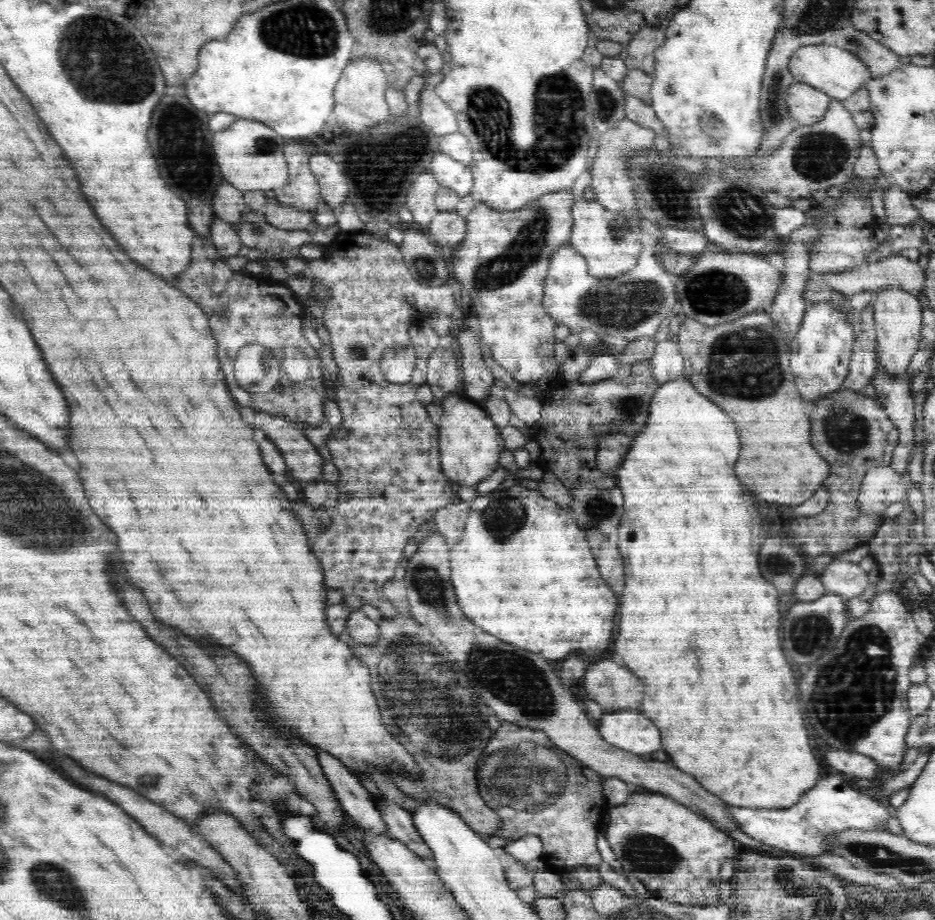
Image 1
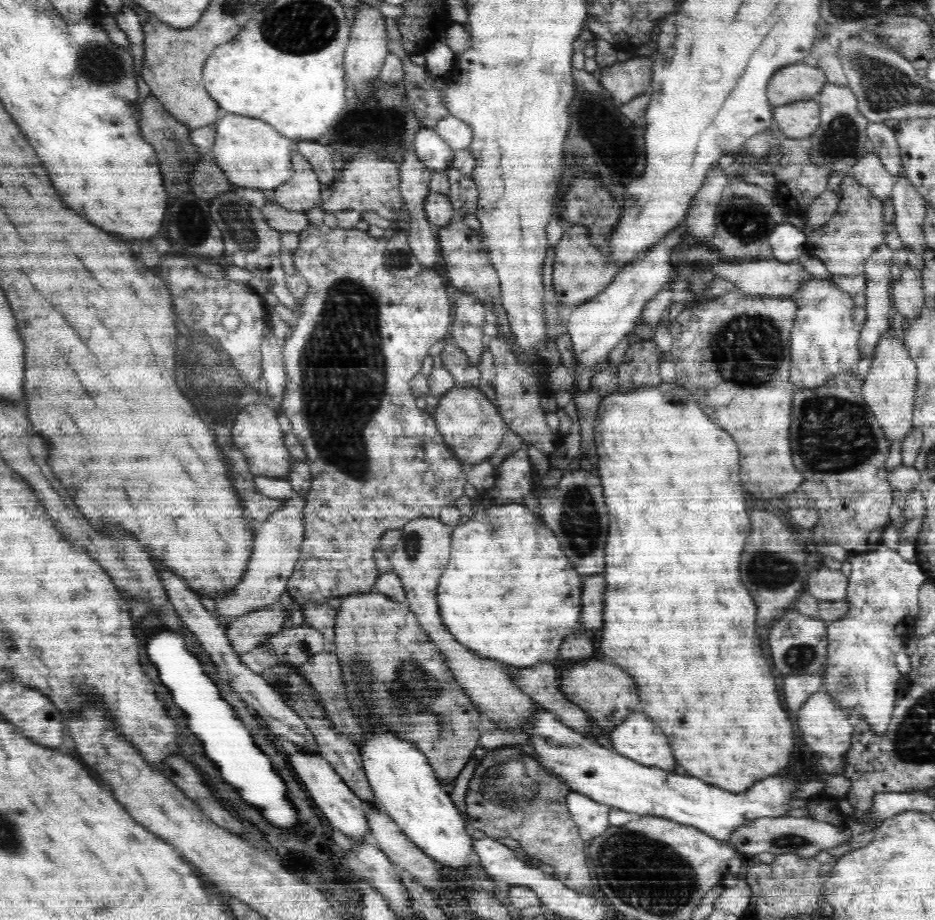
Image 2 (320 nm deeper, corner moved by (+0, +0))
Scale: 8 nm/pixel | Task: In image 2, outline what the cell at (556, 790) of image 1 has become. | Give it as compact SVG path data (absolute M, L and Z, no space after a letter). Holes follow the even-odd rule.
M501 746L488 749L485 756L476 765L474 776L469 781L465 794L467 805L468 825L476 830L482 830L486 836L497 838L512 838L521 844L522 850L532 858L554 868L553 875L568 888L584 894L591 894L594 880L588 870L586 854L584 854L584 839L579 833L577 824L569 813L566 796L571 790L566 787L566 782L560 781L558 776L544 767L540 761L531 757L527 749L517 746Z

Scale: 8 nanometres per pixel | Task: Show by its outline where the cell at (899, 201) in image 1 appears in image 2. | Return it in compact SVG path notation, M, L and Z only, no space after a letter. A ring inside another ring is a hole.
M868 152L866 156L862 156L850 175L860 184L867 186L872 194L876 195L876 199L885 202L890 198L894 176L886 170L882 160L875 153Z

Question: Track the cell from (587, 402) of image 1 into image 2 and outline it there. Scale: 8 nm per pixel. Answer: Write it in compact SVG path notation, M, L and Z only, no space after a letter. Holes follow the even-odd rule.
M642 340L637 343L629 343L629 347L625 354L625 359L622 361L618 369L619 391L626 392L642 385L656 386L662 382L658 371L661 352L658 350L656 343L653 340Z

